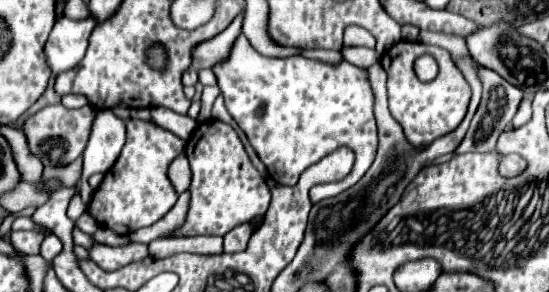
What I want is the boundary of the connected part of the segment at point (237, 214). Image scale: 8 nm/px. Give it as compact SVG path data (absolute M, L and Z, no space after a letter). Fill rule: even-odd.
M206 120L198 124L186 144L186 158L190 160L192 180L188 186L190 206L184 224L172 236L216 234L224 236L234 226L264 216L270 204L270 190L260 172L250 162L242 140L230 124L220 120Z

